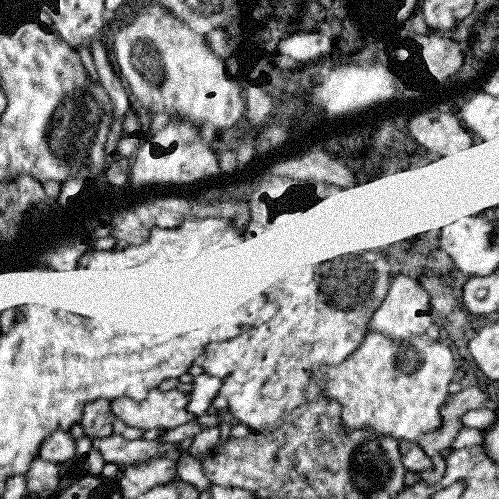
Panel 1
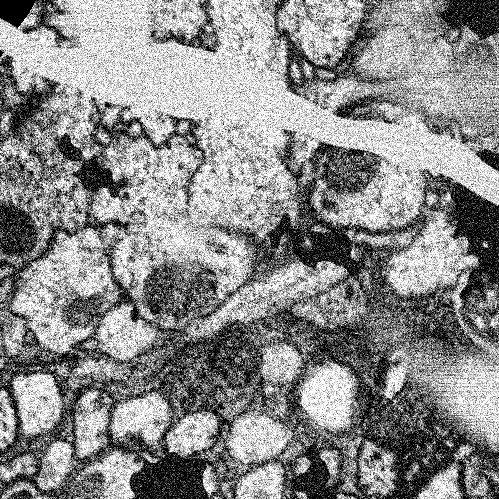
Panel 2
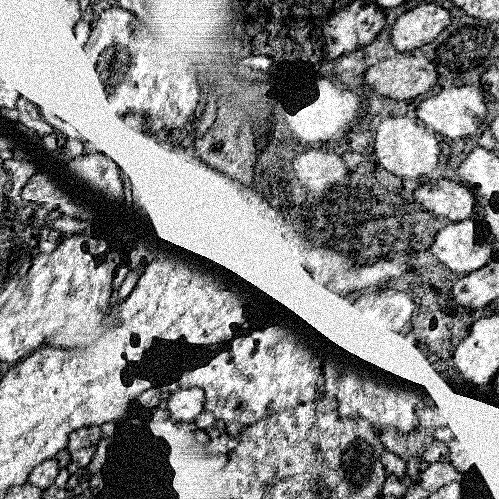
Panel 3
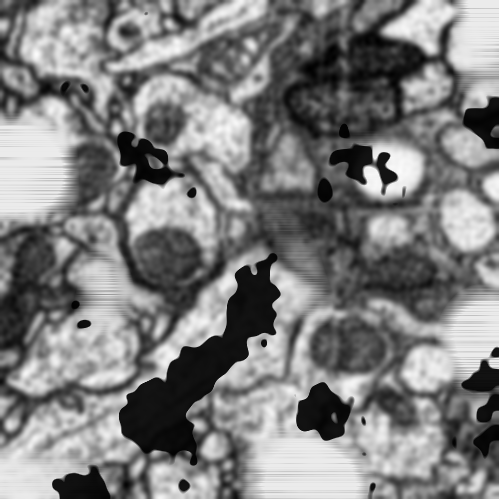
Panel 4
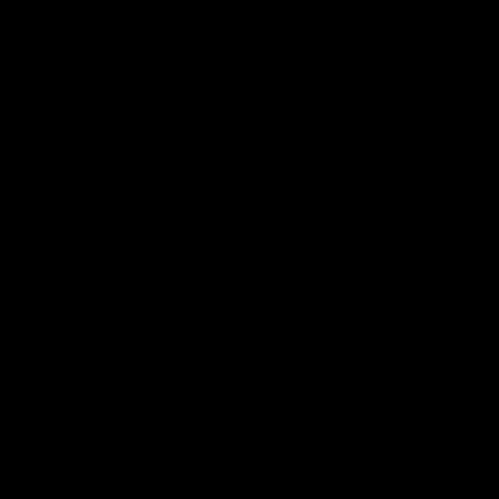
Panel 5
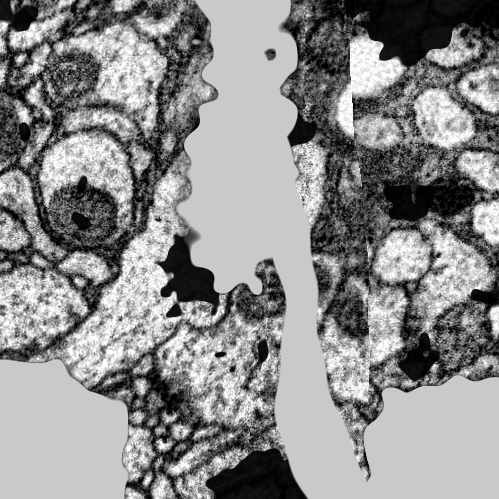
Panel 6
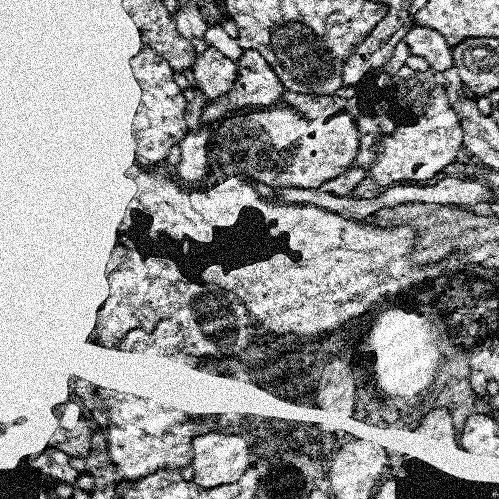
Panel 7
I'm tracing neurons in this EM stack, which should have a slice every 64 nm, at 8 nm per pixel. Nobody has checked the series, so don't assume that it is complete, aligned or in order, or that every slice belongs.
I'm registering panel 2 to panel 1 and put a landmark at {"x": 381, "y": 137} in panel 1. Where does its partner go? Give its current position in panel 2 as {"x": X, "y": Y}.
{"x": 222, "y": 376}

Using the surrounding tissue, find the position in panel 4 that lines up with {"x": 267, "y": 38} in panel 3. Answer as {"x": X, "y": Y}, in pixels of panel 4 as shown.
{"x": 333, "y": 95}

